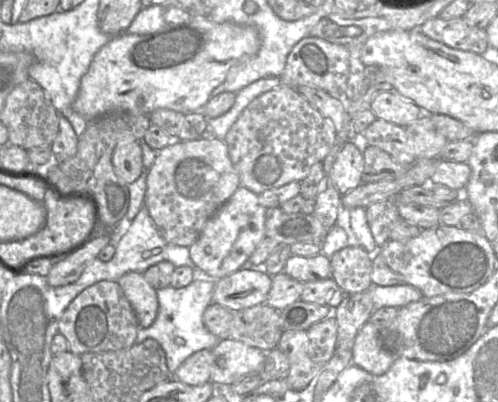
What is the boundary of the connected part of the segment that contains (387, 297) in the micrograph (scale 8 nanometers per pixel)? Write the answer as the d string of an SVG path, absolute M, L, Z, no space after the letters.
M408 284L393 286L371 285L369 291L375 309L381 307L401 308L424 297L418 288Z

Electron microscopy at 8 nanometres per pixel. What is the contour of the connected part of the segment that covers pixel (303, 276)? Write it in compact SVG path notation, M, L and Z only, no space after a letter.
M322 252L313 257L291 255L283 271L302 283L330 278L332 272L330 257Z

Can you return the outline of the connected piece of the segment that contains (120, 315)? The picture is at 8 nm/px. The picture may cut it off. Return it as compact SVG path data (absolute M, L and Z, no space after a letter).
M103 280L79 293L58 321L58 332L66 337L68 351L76 355L87 352L118 351L131 347L139 330L137 316L116 281Z

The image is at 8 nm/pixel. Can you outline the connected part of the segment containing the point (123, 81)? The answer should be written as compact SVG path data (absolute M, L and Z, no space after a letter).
M193 15L188 23L167 24L156 33L113 36L94 56L88 71L81 78L73 104L74 110L86 120L116 112L150 115L156 109L171 109L183 114L202 111L212 91L226 79L229 70L254 57L261 48L258 30L233 22L214 22L201 15Z

